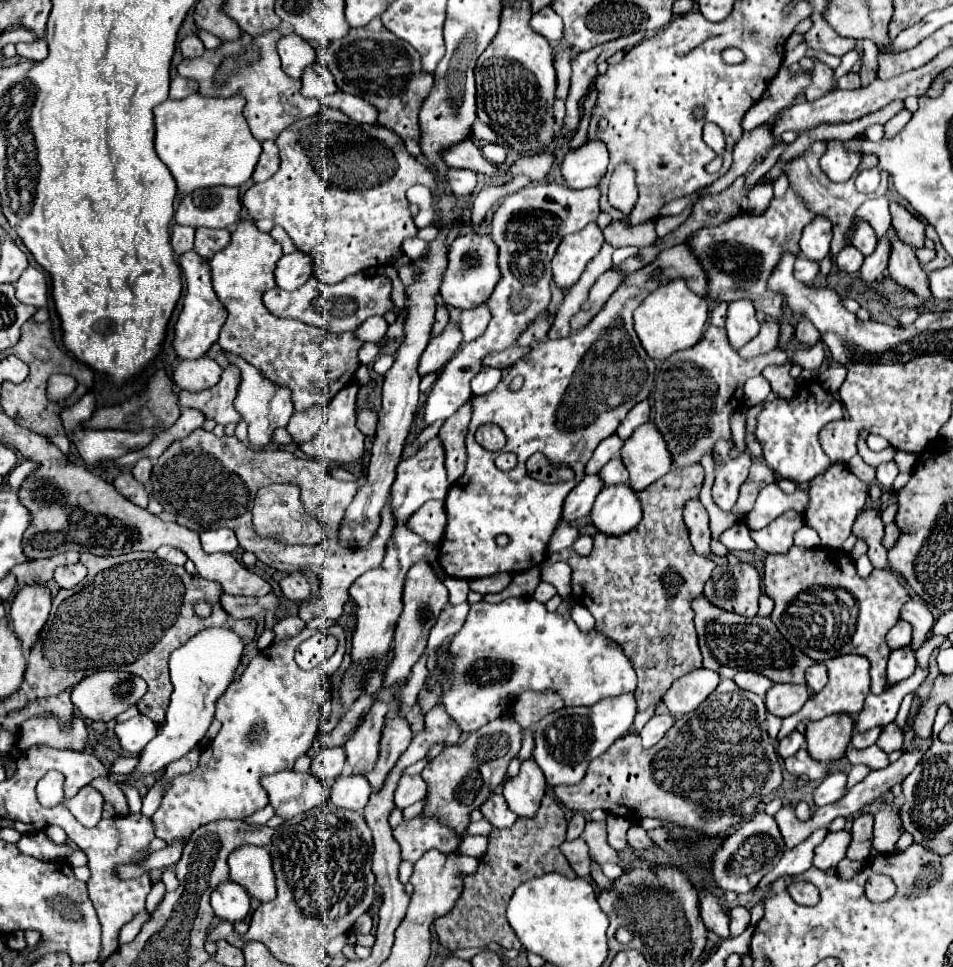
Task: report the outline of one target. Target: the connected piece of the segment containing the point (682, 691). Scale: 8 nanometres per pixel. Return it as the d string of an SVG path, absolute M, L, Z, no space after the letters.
M699 668L675 680L671 690L667 690L667 694L663 696L663 702L671 714L683 716L689 710L695 710L717 688L717 684L719 674L707 668Z

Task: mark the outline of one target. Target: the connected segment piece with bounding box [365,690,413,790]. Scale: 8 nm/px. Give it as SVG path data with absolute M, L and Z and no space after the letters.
M399 690L395 694L395 700L389 704L389 712L387 712L385 726L383 726L383 736L381 736L379 760L377 760L375 768L365 774L369 784L373 786L373 790L379 790L383 786L385 776L395 766L399 756L407 750L407 746L411 744L411 738L413 738L411 726L405 720L405 712L401 710L401 706L397 702L397 696L399 696Z

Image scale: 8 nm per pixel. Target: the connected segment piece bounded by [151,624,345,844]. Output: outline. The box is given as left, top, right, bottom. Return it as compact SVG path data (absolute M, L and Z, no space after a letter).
M335 624L329 630L339 638L339 648L331 656L331 660L325 660L323 664L315 666L313 670L301 670L293 656L299 642L313 636L313 630L305 628L297 636L285 638L281 642L273 642L271 646L259 650L249 666L245 668L243 676L239 680L233 680L225 696L217 704L215 718L221 720L219 734L209 742L213 744L213 750L209 746L203 748L199 766L187 774L179 774L169 780L169 786L163 790L163 800L157 812L151 816L151 822L155 822L155 838L165 840L165 844L187 844L189 834L193 834L195 828L217 820L217 818L247 818L255 814L257 810L265 808L269 804L269 796L265 788L261 786L261 778L267 774L275 774L281 770L291 770L295 760L305 754L313 740L317 738L317 732L321 728L321 722L331 716L331 692L325 688L327 680L337 674L343 654L345 654L345 630Z

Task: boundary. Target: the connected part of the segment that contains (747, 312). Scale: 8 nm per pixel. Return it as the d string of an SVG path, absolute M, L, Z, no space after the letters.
M737 300L737 302L729 304L725 330L729 334L729 342L735 350L739 350L751 338L757 336L757 332L761 328L761 322L757 320L755 312L757 312L755 306L747 300Z

